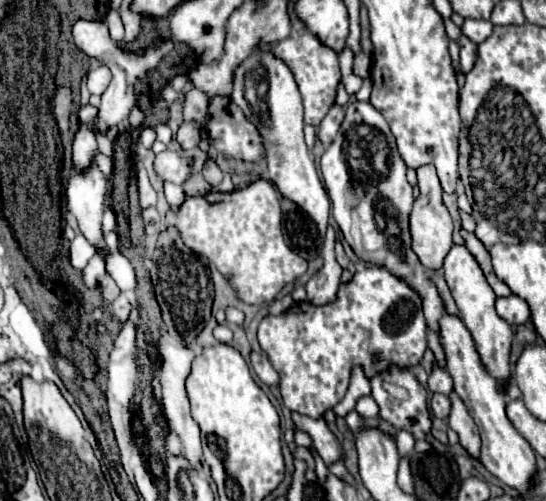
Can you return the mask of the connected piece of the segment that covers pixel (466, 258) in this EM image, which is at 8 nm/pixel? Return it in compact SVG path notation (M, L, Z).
M454 244L452 250L446 254L444 278L446 278L446 284L450 288L452 298L456 300L456 306L460 310L460 318L466 324L466 328L470 330L470 334L472 334L472 338L476 342L478 354L480 354L486 370L498 380L502 390L506 390L508 376L510 376L508 354L510 354L510 344L512 344L514 332L512 332L512 326L496 314L496 310L494 310L494 302L496 302L494 290L486 282L480 264L474 260L472 252L466 246Z

